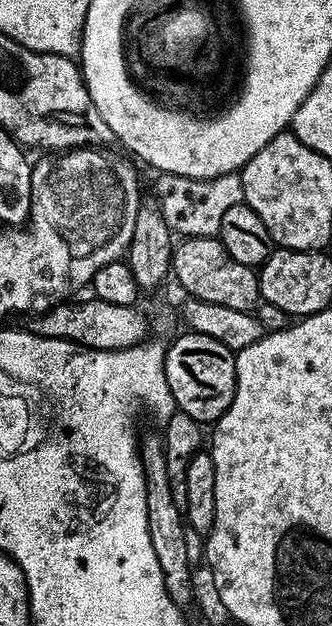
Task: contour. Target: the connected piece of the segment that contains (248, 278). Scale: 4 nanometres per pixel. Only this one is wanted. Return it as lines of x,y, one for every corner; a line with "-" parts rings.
212,236
182,239
173,249
172,275
189,291
194,300
215,302
215,306
231,306
231,310
256,313
261,304
261,281
252,267
229,256
221,241

